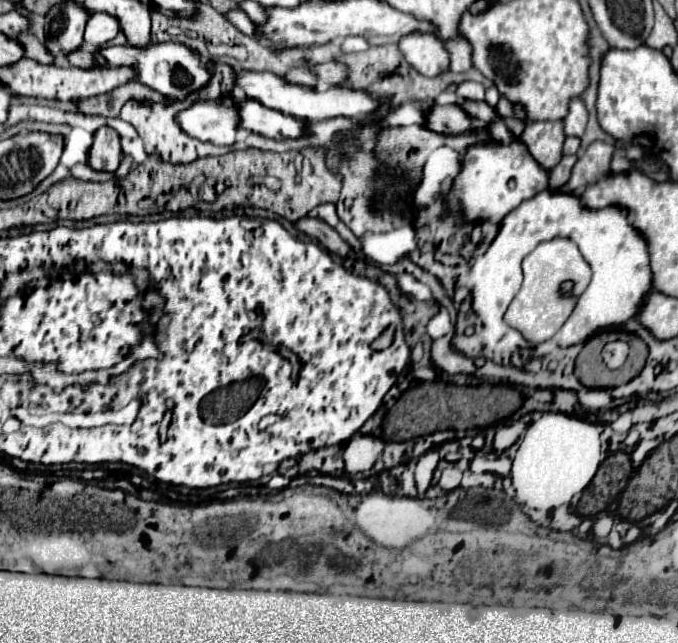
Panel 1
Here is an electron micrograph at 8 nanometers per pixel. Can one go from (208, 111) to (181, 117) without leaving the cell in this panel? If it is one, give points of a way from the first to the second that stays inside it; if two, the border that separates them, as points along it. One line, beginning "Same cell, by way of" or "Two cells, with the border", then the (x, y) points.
Same cell, by way of (194, 118)

